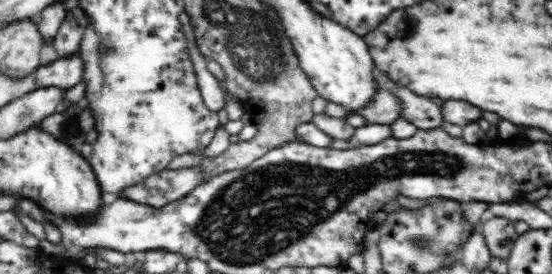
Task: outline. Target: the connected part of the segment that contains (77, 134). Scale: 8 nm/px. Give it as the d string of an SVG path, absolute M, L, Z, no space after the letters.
M85 98L81 103L83 112L78 114L75 114L72 110L56 112L48 115L39 126L42 126L42 130L54 134L54 137L58 140L80 152L83 144L86 143L87 132L94 127L94 116L96 116L94 111L89 112L88 104L84 102Z

